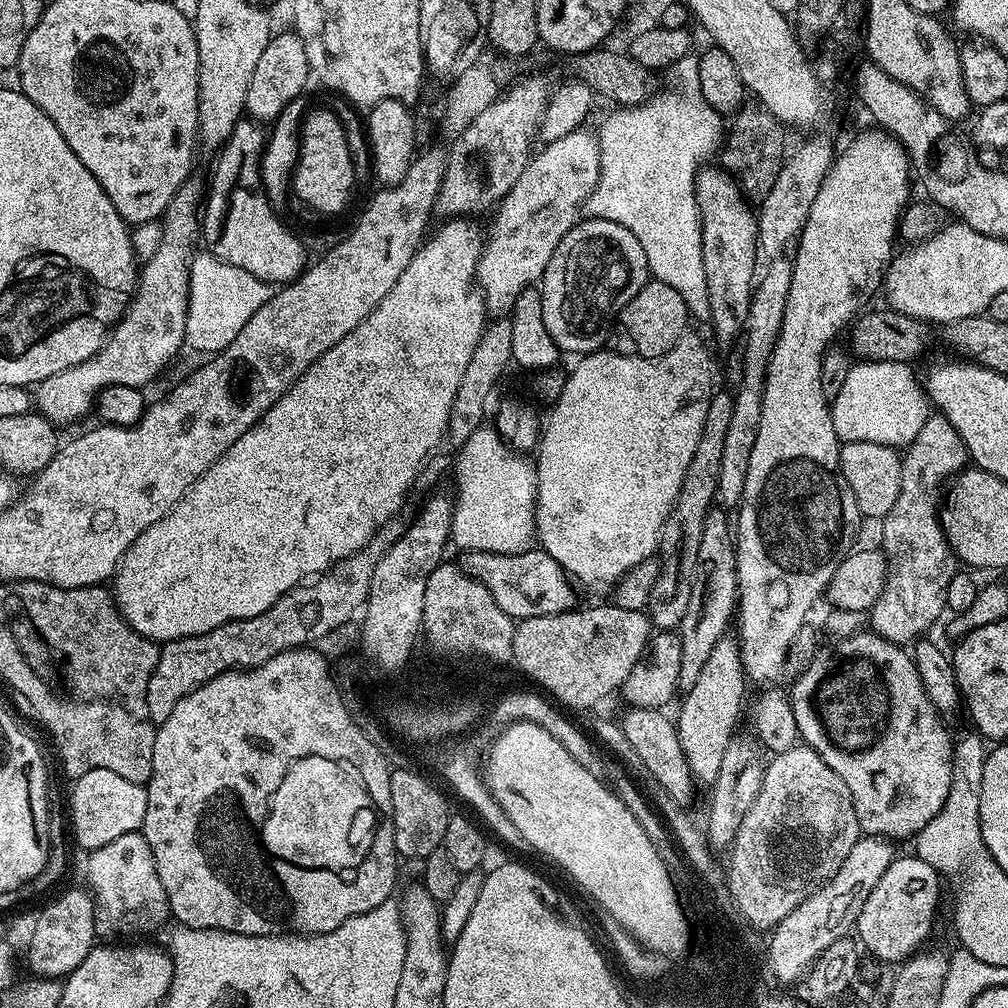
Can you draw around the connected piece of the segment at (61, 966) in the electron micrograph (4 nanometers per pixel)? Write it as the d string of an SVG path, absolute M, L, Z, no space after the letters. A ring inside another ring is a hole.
M83 887L72 888L69 892L61 894L57 900L52 900L40 912L40 917L35 918L33 930L36 931L35 944L31 944L26 959L28 964L37 972L40 978L66 978L90 954L90 950L97 943L96 935L96 902L92 898L91 891Z

